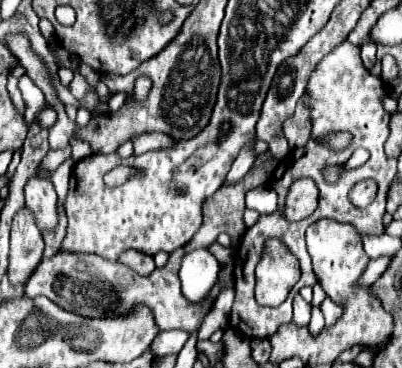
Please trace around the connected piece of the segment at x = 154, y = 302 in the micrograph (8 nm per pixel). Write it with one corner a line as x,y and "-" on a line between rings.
177,248
163,268
155,268
149,276
139,276
137,272
129,270
129,266
121,262
111,262
95,254
65,254
57,252
53,258
43,258
41,266
33,272
25,286
25,294
29,298
47,296
51,302
69,310
73,314
85,318
107,318
107,316
123,316
133,310
133,304
143,304
151,310
155,324
159,330
181,328
187,334
193,334
203,324
205,316
211,310
213,300
223,290
223,282
217,280
215,286
209,290
207,298
201,302
189,302
181,294
179,282
179,266
183,258
183,248

